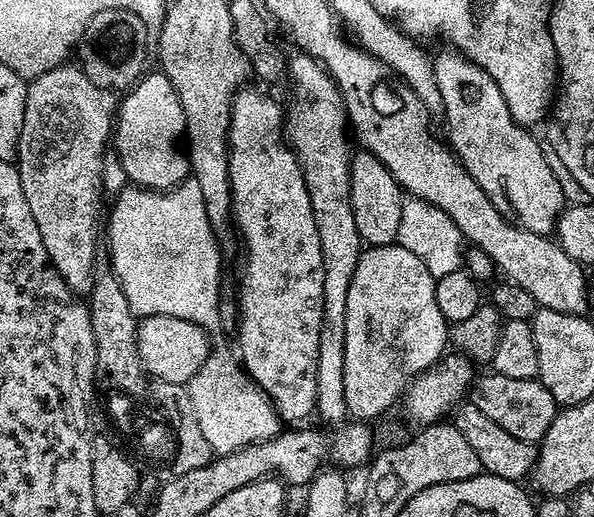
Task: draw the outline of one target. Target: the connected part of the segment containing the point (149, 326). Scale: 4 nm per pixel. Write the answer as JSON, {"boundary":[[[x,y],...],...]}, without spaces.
{"boundary":[[[144,315],[138,320],[136,349],[144,372],[159,379],[160,384],[178,383],[187,385],[204,365],[213,343],[207,340],[208,332],[193,321],[168,315]]]}

